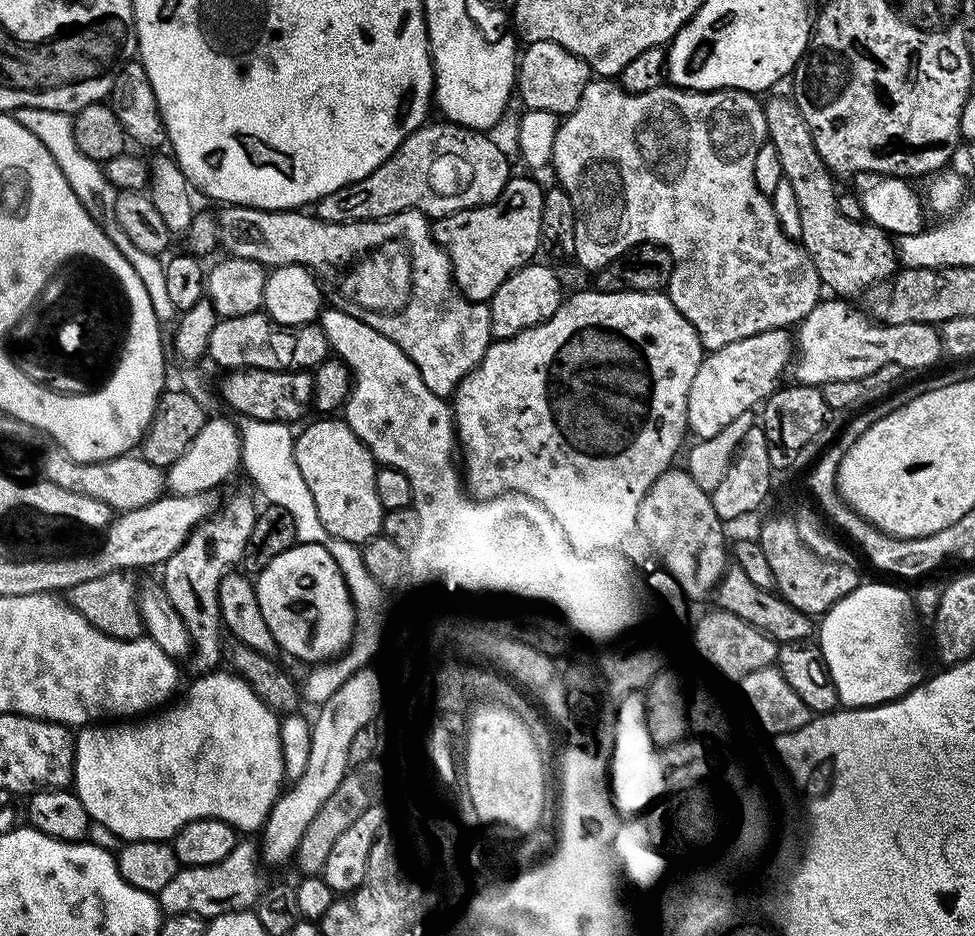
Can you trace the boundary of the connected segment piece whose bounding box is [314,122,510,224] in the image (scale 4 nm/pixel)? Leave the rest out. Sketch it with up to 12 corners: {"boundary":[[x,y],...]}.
{"boundary":[[425,123],[319,220],[429,218],[492,204],[510,179],[491,135]]}

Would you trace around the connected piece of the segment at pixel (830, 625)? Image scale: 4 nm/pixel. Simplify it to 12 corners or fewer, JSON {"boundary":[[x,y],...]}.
{"boundary":[[861,583],[818,628],[850,708],[888,704],[926,673],[916,612]]}

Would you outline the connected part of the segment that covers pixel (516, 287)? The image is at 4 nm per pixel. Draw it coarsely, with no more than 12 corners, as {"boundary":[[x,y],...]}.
{"boundary":[[523,264],[487,301],[508,340],[546,322],[566,291],[550,265]]}

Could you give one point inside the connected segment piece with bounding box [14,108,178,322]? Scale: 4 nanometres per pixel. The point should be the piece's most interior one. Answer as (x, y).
(56, 131)

